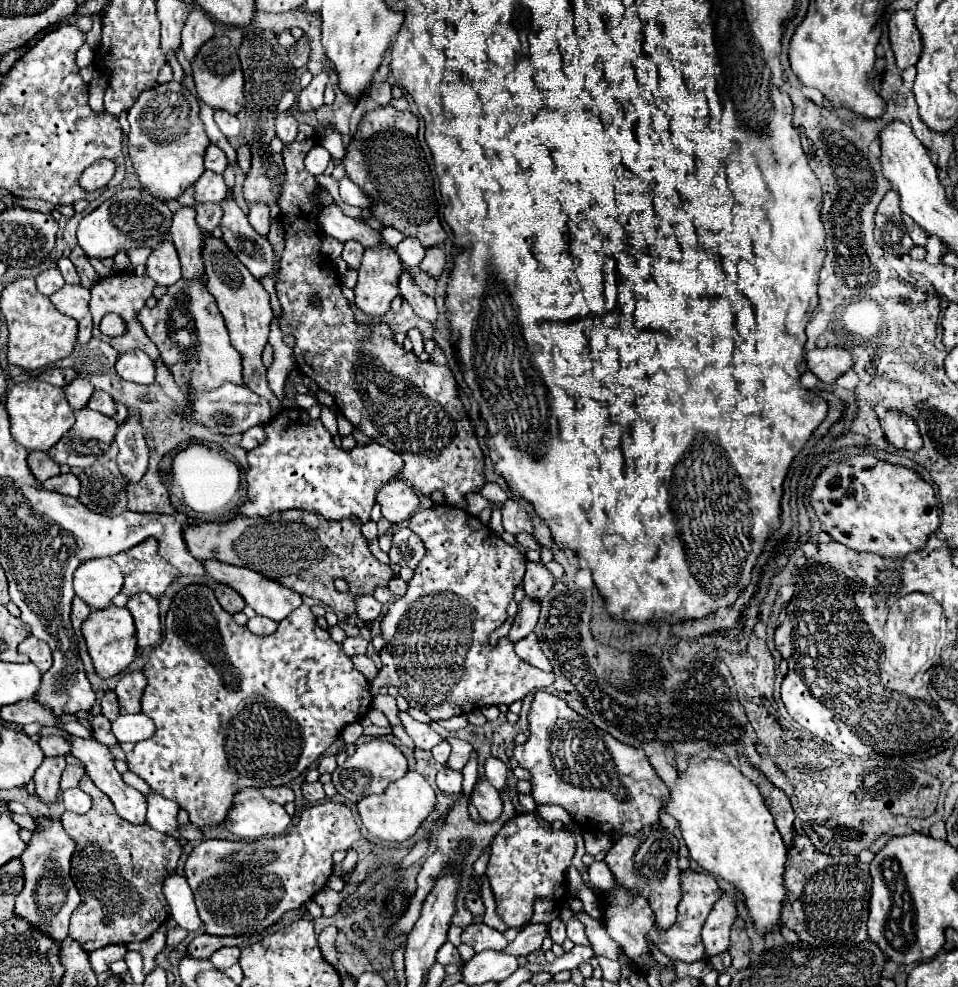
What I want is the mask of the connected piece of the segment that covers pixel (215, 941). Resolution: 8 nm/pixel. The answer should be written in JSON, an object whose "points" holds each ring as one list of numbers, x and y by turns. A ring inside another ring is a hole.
{"points":[[198,934,188,944,188,956,192,958,210,958,218,948,224,946,238,946,242,948,246,944,244,936,210,936,210,934]]}

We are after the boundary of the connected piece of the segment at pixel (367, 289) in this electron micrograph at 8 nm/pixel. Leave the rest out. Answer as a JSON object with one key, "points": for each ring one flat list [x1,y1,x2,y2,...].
{"points":[[380,240,380,244,366,248,362,266,358,268,354,304,366,314,384,314,390,308,392,298,400,294,400,274,402,260,386,240]]}

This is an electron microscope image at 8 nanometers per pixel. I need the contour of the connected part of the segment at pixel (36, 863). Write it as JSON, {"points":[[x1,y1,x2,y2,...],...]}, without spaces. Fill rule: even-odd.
{"points":[[34,818,36,830,32,832,30,842,26,844,24,854,20,856,24,872,24,888,16,896,16,916,28,918,36,928,48,932,56,942,62,942,68,936,70,914,80,906,82,898,72,882,70,864,76,852,76,842,64,832,64,826,56,818]]}

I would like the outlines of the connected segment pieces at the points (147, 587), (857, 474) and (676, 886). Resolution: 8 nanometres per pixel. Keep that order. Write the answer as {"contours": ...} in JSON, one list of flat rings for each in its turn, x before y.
{"contours":[[[148,538,142,544,120,552,112,558,122,574,124,574,124,586,114,598,114,605,125,607,130,596,134,596,136,592,148,592,150,596,158,598,170,582,174,582,180,572,164,562,164,558,158,556,156,552,156,540]],[[872,454,830,462,814,480,810,504,826,534,860,552,882,556,908,554,920,550,928,534,938,528,934,488,916,470,878,460]],[[662,824,646,826,636,836,624,834,606,854,606,864,610,866,612,874,618,882,622,882,626,888,640,892,648,898,650,908,656,914,658,928,670,928,676,920,676,906,680,902,680,870,676,864,676,838,672,832,668,832]]]}

